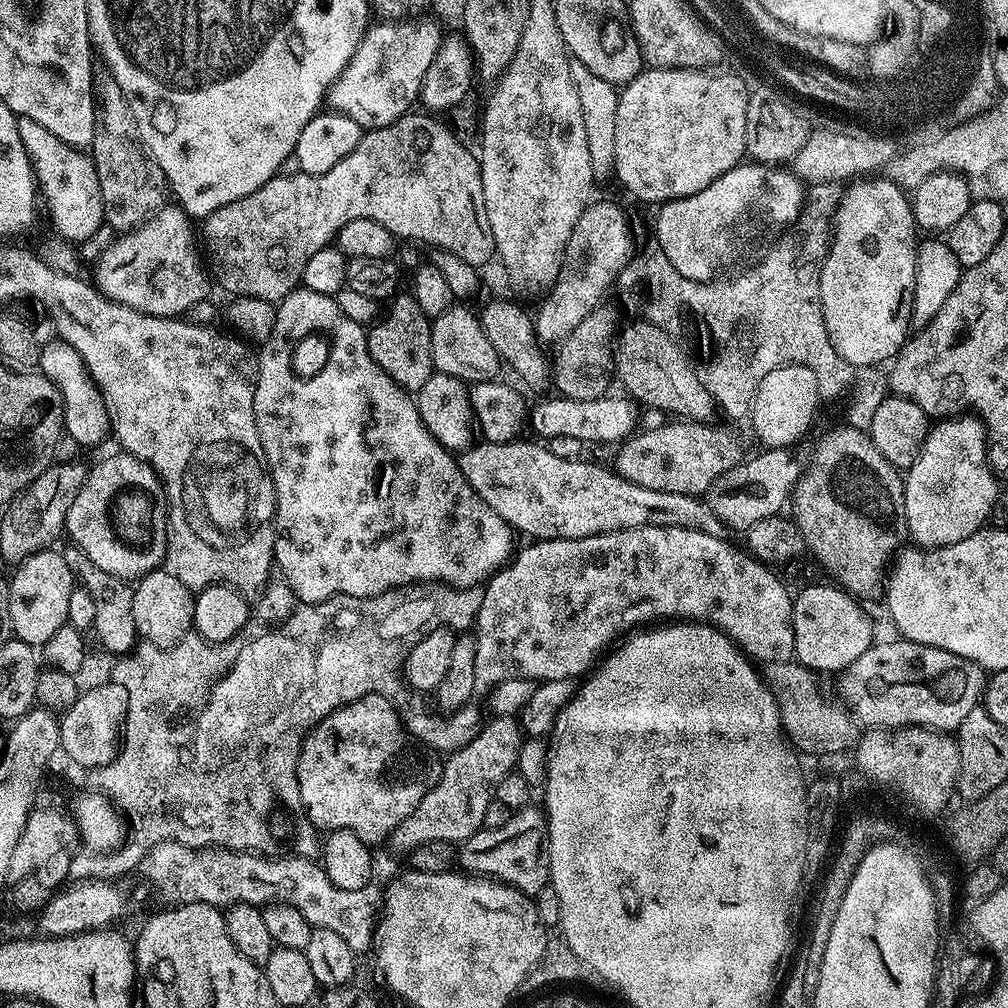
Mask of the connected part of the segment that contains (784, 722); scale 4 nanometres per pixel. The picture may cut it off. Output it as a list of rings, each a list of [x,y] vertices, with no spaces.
[[[795,659],[770,662],[762,668],[764,685],[770,690],[780,711],[780,726],[791,747],[805,756],[832,756],[835,752],[855,749],[858,743],[858,724],[839,703],[831,704],[820,693],[817,673]]]

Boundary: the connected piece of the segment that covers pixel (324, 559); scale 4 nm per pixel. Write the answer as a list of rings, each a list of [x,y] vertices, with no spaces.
[[[303,286],[296,288],[287,298],[275,305],[276,317],[274,318],[273,329],[268,340],[265,340],[259,349],[261,350],[260,356],[258,352],[256,389],[254,390],[254,418],[258,426],[258,438],[262,442],[264,456],[268,459],[268,470],[272,473],[272,485],[276,491],[276,518],[274,521],[276,525],[276,551],[274,553],[274,564],[278,569],[279,575],[284,583],[290,586],[290,590],[298,599],[311,604],[328,600],[331,596],[380,596],[391,588],[401,588],[407,584],[415,584],[417,582],[439,582],[441,584],[449,584],[452,588],[474,588],[483,585],[495,572],[499,572],[509,560],[513,559],[514,547],[512,548],[512,536],[514,537],[514,529],[501,516],[494,514],[494,510],[490,510],[490,506],[486,506],[486,502],[482,502],[482,498],[478,498],[478,494],[472,489],[470,482],[466,482],[466,478],[462,474],[459,459],[449,449],[443,448],[434,438],[434,434],[430,434],[430,430],[422,422],[422,418],[416,409],[415,399],[405,392],[404,389],[400,388],[398,382],[394,382],[394,378],[390,378],[390,374],[386,374],[386,370],[382,370],[382,366],[378,366],[378,362],[374,362],[374,358],[368,349],[368,333],[365,325],[362,326],[358,321],[351,320],[340,309],[340,302],[337,297],[327,296],[326,294],[314,294],[314,290]]]

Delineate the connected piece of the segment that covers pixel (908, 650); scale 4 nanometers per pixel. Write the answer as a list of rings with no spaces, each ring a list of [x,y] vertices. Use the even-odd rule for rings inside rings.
[[[903,638],[895,639],[896,640],[888,640],[885,644],[880,644],[880,642],[873,643],[872,647],[866,650],[866,654],[862,654],[862,658],[854,658],[854,662],[850,662],[850,666],[844,669],[842,675],[839,677],[839,680],[841,679],[840,692],[844,695],[844,700],[842,699],[843,707],[847,709],[861,725],[868,724],[864,726],[872,730],[895,730],[897,728],[910,727],[931,728],[945,734],[955,733],[956,727],[962,722],[962,718],[966,718],[966,714],[970,714],[970,710],[974,710],[981,703],[986,683],[985,669],[980,668],[974,662],[970,662],[958,654],[950,654],[950,650],[926,646],[925,644],[914,642],[913,640],[906,640]]]

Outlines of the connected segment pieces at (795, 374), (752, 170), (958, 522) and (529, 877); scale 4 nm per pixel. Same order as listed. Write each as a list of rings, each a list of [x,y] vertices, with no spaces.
[[[787,364],[778,370],[770,370],[752,399],[750,421],[756,436],[765,449],[791,449],[808,432],[812,419],[816,416],[816,407],[821,407],[820,387],[814,370],[801,364]]]
[[[741,162],[726,174],[719,176],[706,190],[690,194],[686,198],[665,200],[659,205],[656,216],[655,243],[666,254],[670,266],[687,280],[707,282],[717,275],[719,268],[724,268],[740,252],[740,247],[751,236],[759,232],[768,232],[771,228],[783,229],[795,223],[804,210],[806,203],[806,184],[795,172],[784,166],[769,166],[759,162]]]
[[[972,414],[960,416],[957,420],[948,419],[941,419],[929,427],[928,437],[918,458],[907,468],[904,476],[908,535],[913,545],[925,550],[945,548],[954,542],[962,542],[962,538],[970,538],[970,534],[985,527],[986,521],[991,517],[992,508],[996,505],[996,495],[1001,490],[998,477],[988,462],[984,421]]]
[[[525,806],[513,811],[510,822],[497,828],[481,828],[458,848],[458,864],[465,873],[479,874],[485,878],[509,884],[519,892],[535,898],[544,888],[549,887],[546,841],[548,821],[539,807]]]

